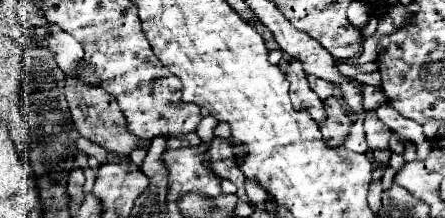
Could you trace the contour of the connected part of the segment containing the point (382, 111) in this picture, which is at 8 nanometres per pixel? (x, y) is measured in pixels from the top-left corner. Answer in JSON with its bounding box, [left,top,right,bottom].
[377,103,425,143]

